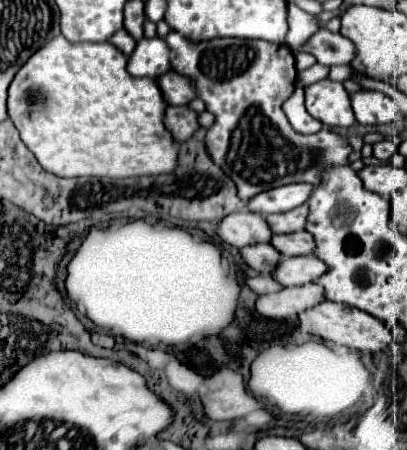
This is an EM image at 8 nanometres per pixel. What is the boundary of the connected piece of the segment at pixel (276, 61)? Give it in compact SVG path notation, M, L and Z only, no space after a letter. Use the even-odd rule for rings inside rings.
M170 33L166 43L176 53L174 71L194 79L208 111L216 115L216 123L206 137L206 147L228 177L234 179L238 195L244 201L290 183L318 185L326 169L348 165L352 147L342 135L330 129L304 135L294 131L286 119L282 103L294 93L298 73L294 53L288 45L230 37L184 41L180 33Z

